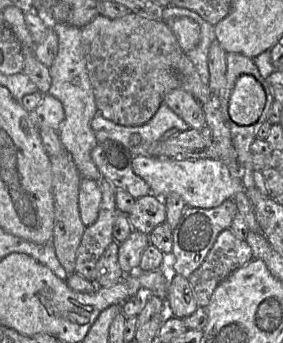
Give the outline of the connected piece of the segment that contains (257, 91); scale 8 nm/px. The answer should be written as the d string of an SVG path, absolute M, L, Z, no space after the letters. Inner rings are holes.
M250 74L241 75L232 86L228 111L239 125L255 123L264 108L266 95L261 83Z

